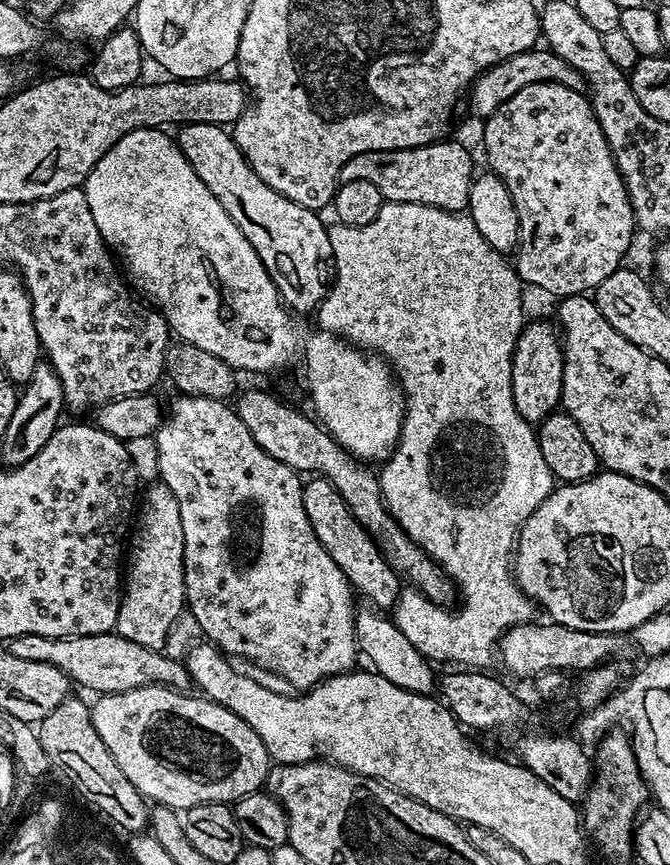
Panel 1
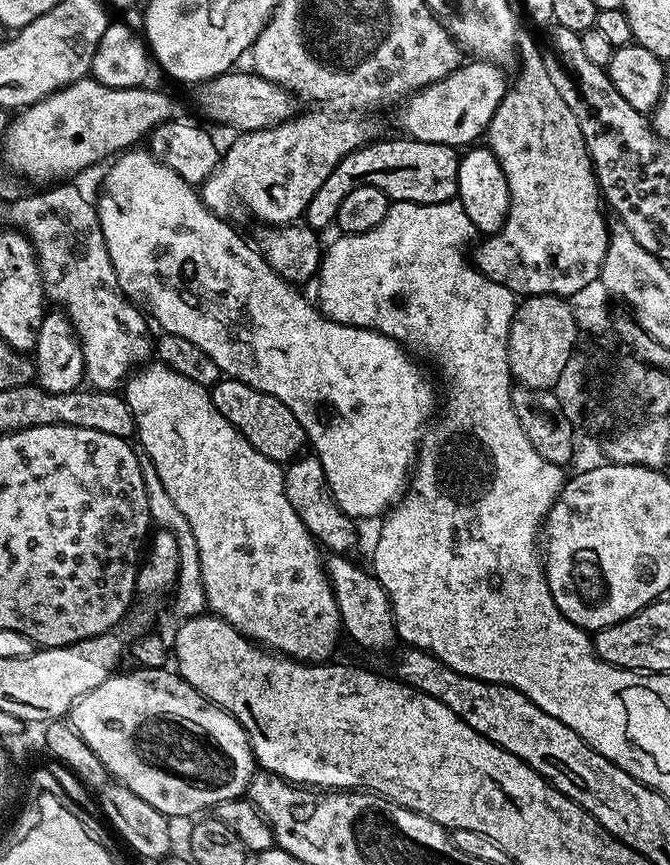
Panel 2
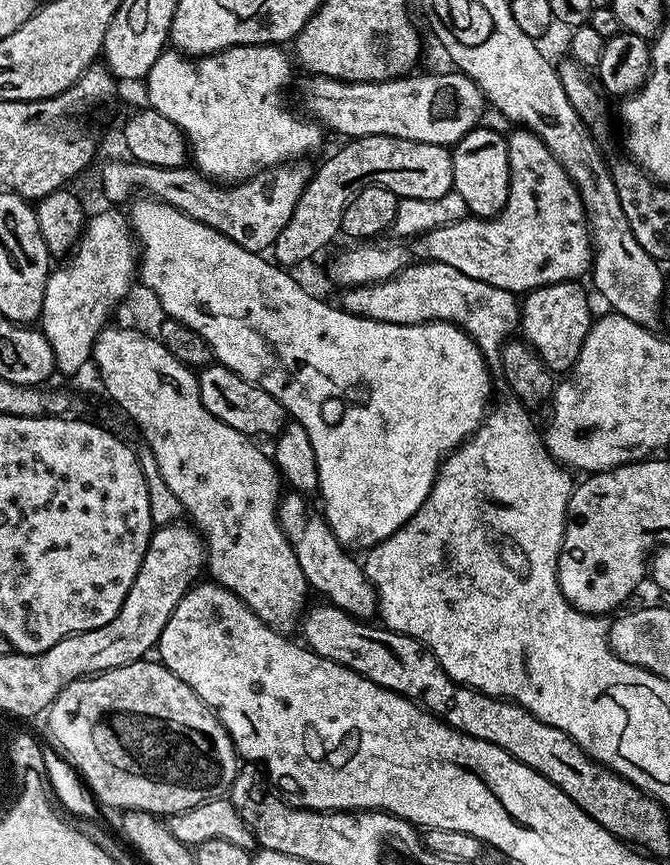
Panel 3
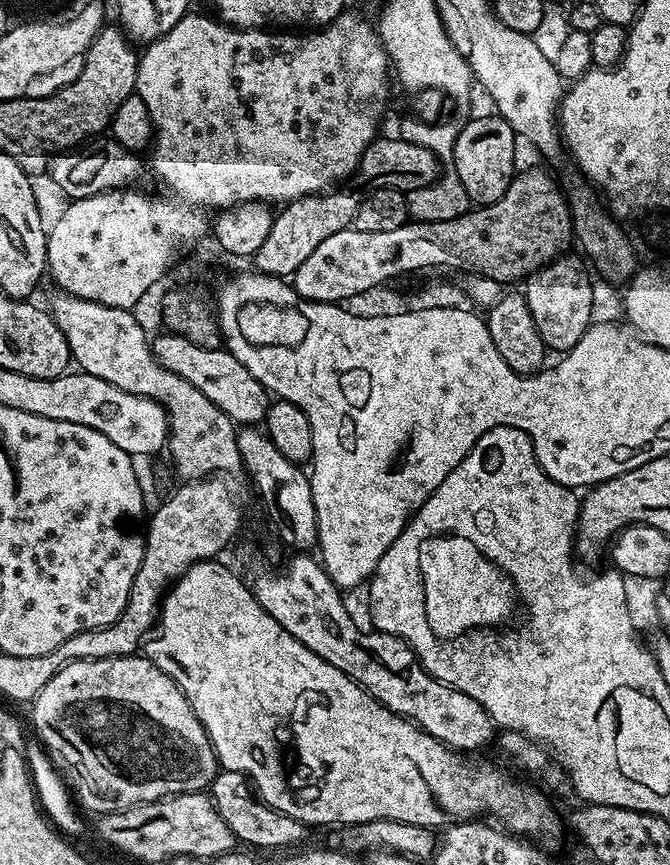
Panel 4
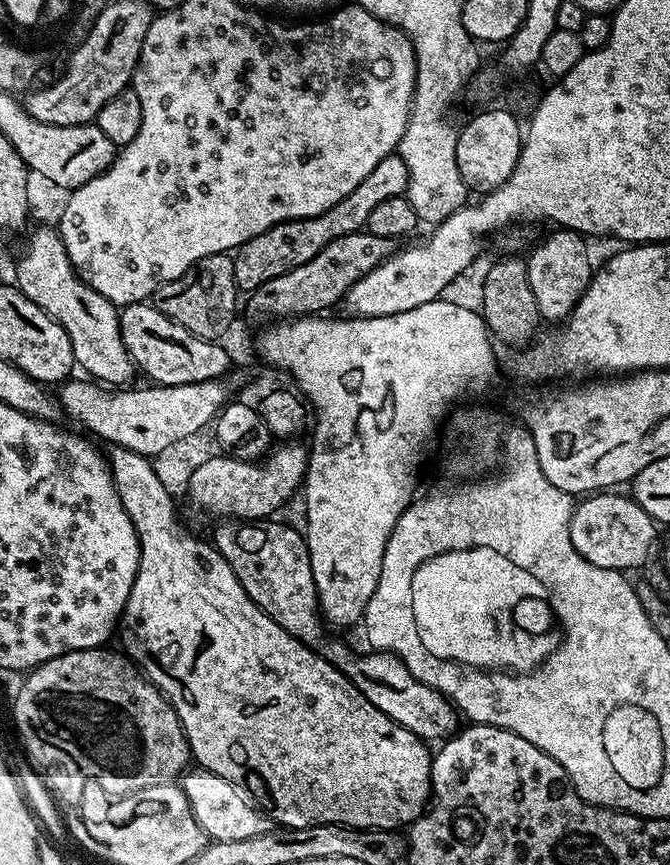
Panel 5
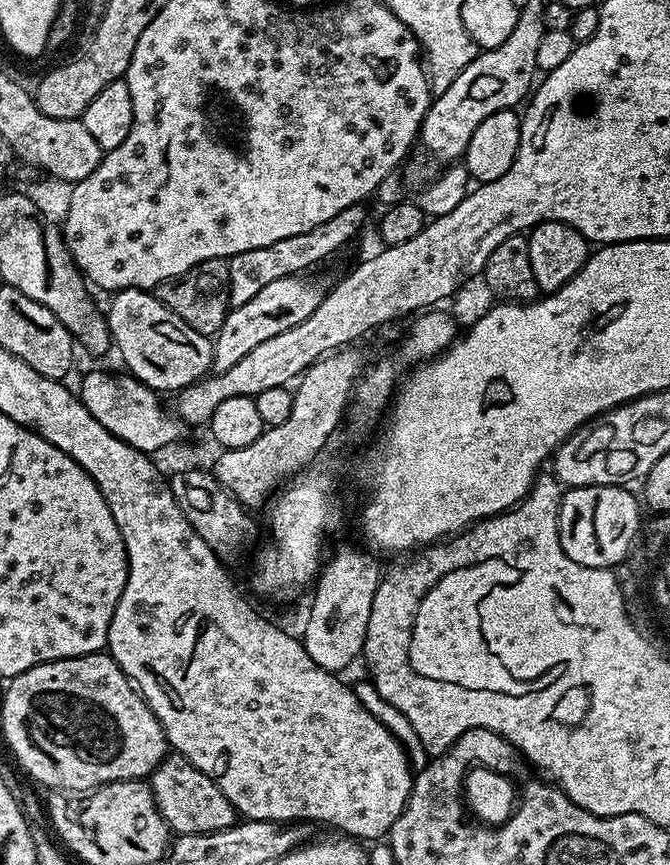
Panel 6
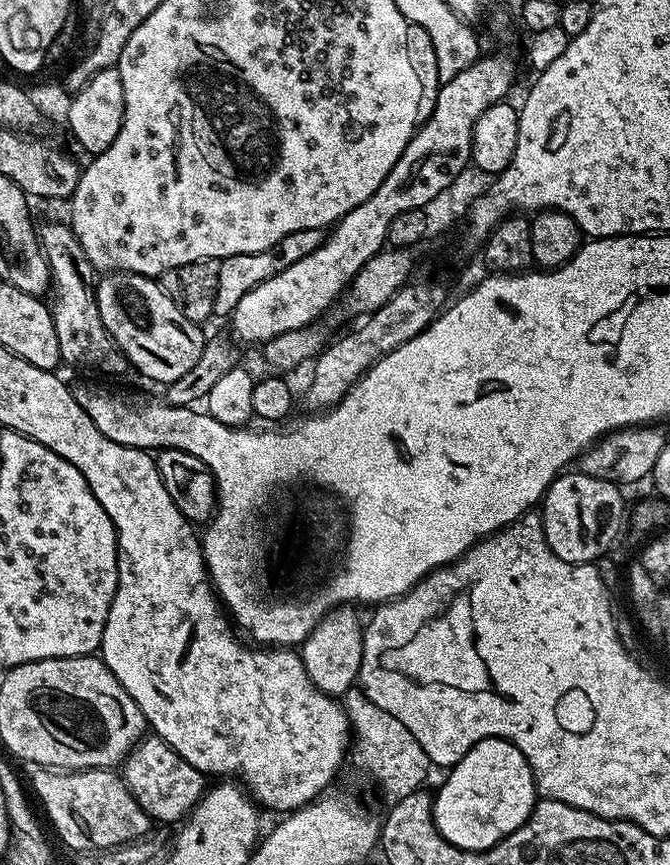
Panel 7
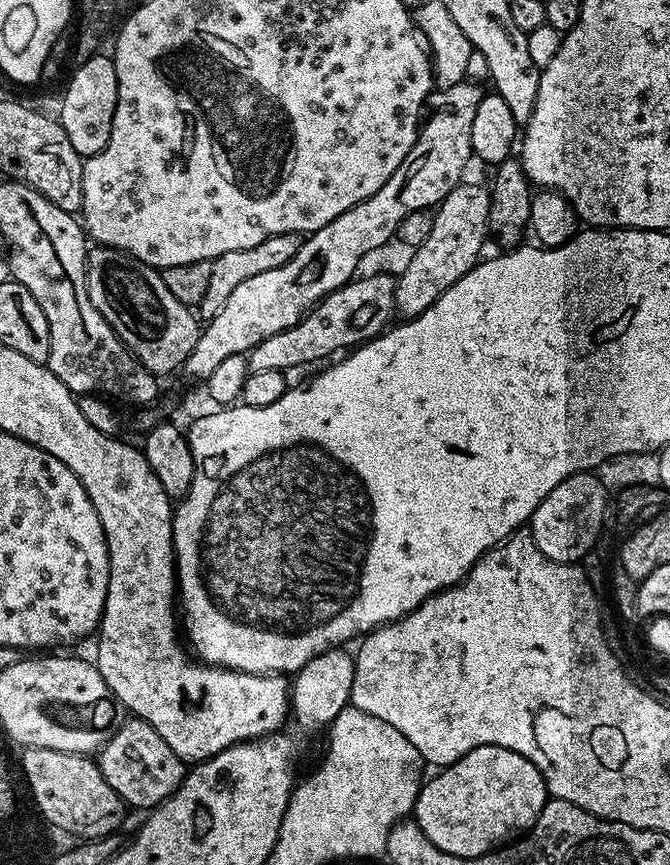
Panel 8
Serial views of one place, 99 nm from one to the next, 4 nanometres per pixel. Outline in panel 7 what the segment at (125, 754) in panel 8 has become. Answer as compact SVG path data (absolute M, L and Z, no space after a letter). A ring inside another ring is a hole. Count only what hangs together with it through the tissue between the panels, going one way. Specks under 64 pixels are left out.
M148 734L124 757L122 775L130 794L153 821L175 825L195 808L206 791L205 773L198 771L158 735Z

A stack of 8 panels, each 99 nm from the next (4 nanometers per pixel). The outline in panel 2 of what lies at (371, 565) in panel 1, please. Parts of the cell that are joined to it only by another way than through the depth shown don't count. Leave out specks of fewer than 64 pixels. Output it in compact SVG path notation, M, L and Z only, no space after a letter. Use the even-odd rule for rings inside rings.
M301 454L295 460L287 461L284 468L284 485L286 498L290 498L290 506L294 506L294 514L306 526L308 535L323 549L332 554L344 554L356 544L357 521L347 516L338 506L334 494L328 485L326 470L322 470L322 462L314 454Z

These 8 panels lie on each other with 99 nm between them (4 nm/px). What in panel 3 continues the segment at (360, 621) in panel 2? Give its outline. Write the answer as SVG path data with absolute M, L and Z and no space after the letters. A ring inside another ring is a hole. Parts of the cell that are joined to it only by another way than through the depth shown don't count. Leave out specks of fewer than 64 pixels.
M285 491L280 497L278 515L280 524L292 544L294 558L298 558L298 566L302 566L302 574L306 574L306 582L313 593L321 592L327 603L340 608L356 620L371 621L377 615L376 588L368 581L361 561L355 560L353 553L343 548L334 538L328 521L319 511L308 505L307 495Z

